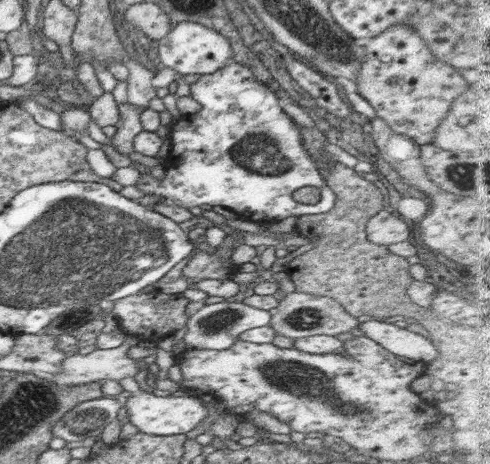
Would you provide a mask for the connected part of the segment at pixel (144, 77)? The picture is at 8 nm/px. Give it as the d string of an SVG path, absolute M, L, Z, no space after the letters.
M130 60L124 64L129 71L127 78L128 104L148 109L152 98L156 98L156 89L152 86L154 72L137 60Z

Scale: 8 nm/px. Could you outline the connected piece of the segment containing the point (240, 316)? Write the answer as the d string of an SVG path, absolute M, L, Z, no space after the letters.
M226 300L204 305L196 313L187 318L186 334L184 334L185 349L226 350L234 342L240 341L240 334L251 328L263 327L269 324L271 312L247 305L242 300Z

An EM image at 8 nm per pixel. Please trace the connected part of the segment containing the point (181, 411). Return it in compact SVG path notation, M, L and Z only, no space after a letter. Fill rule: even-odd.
M126 377L119 381L124 391L131 393L132 396L126 402L130 423L138 428L139 431L151 435L176 435L190 432L192 426L199 424L207 416L209 408L199 400L198 396L155 396L154 394L144 393L140 389L135 378Z

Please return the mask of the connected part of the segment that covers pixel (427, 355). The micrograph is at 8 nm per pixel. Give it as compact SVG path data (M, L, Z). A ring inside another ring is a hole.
M377 320L359 324L359 328L364 337L374 340L392 354L425 362L438 358L439 349L430 339L406 328Z

